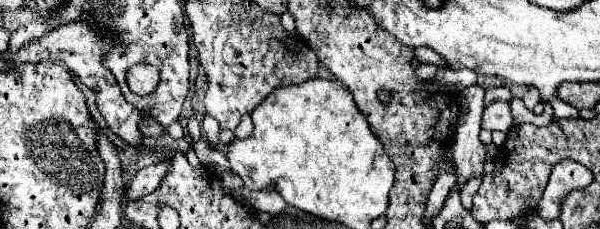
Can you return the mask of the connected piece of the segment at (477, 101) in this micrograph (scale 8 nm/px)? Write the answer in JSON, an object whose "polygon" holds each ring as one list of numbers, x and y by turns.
{"polygon":[[480,87,464,89,460,109,462,113,452,145,452,161,456,167,456,183,454,183,456,191,462,191,468,179,484,175,486,145,478,137,485,109,484,89]]}

